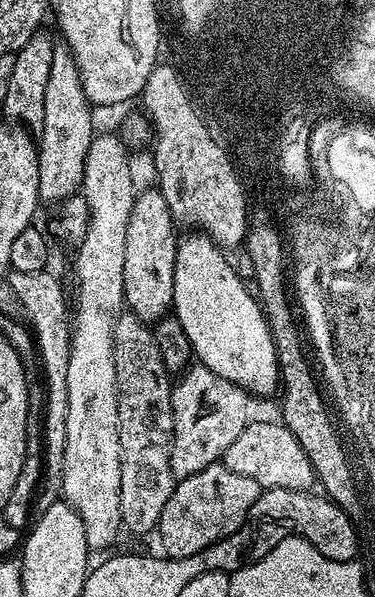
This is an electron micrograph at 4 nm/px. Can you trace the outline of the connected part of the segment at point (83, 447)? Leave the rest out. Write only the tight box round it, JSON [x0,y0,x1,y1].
[61,134,135,553]

